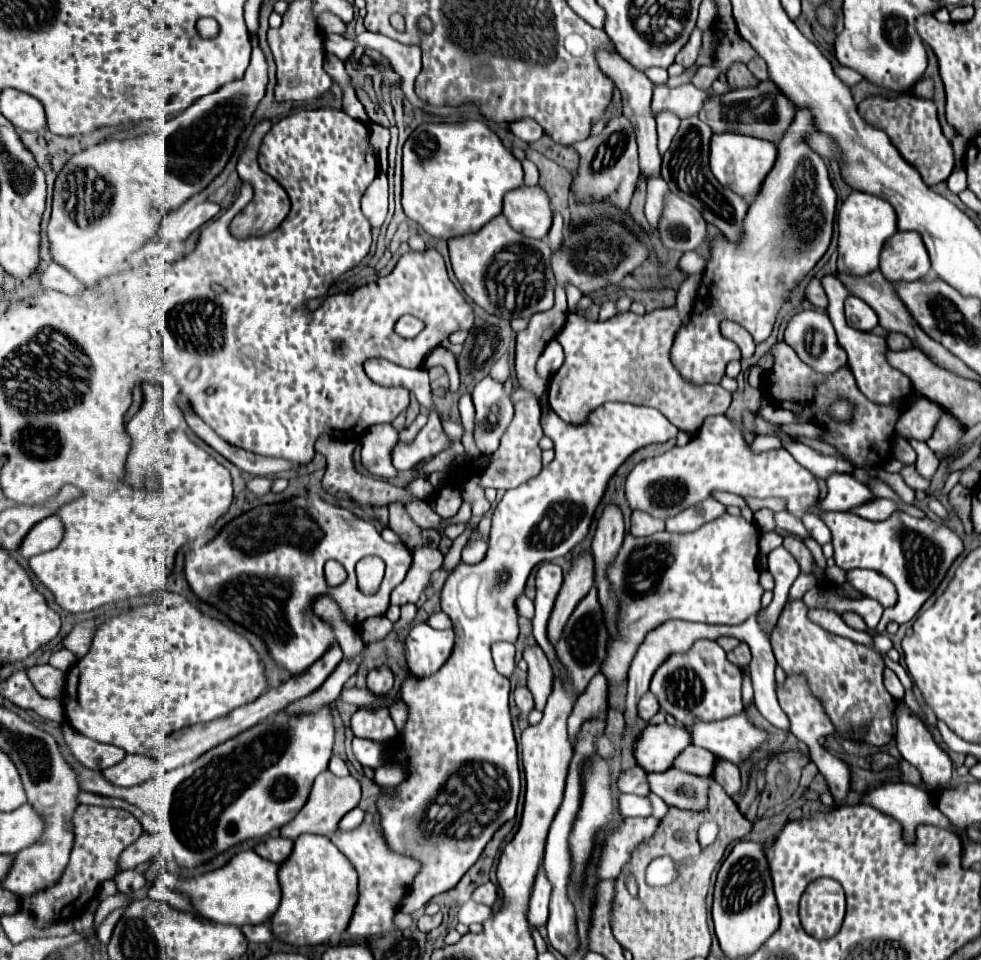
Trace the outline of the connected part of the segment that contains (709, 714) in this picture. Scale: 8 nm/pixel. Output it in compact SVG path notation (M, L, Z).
M696 640L688 652L672 654L656 670L650 692L658 698L660 708L672 714L680 724L714 722L738 714L742 706L742 670L728 662L726 652L712 640Z

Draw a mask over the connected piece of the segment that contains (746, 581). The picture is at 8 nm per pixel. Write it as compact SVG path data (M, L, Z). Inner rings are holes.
M720 516L718 520L712 520L704 524L704 528L698 528L690 534L670 534L670 532L656 532L646 538L634 538L626 536L624 544L620 548L620 554L616 562L608 570L608 578L612 582L612 590L620 602L620 636L612 640L612 646L608 650L606 660L602 662L602 674L608 678L608 682L622 682L626 678L628 666L642 644L644 636L656 628L658 624L664 624L666 620L688 620L688 622L706 622L706 624L742 624L748 616L760 610L760 598L762 598L762 586L758 584L758 570L756 570L756 558L758 558L758 536L760 530L756 524L746 522L742 516Z

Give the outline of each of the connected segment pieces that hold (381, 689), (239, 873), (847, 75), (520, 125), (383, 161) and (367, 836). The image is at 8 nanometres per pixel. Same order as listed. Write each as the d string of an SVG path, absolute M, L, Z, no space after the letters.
M380 666L368 672L368 690L376 696L386 696L394 688L394 674L390 666Z
M246 850L236 854L224 868L202 874L198 878L176 878L168 870L162 870L154 886L150 888L152 898L160 898L160 888L168 890L180 890L190 896L194 908L208 920L220 922L220 924L232 924L232 926L244 926L244 924L264 924L268 922L274 912L280 906L282 890L278 884L278 864L272 864L258 856L254 850Z
M834 68L836 70L836 76L846 84L846 86L854 86L854 84L858 84L862 78L860 78L860 72L856 72L856 70L852 70L852 68Z
M534 120L512 122L510 130L514 132L514 136L518 136L520 140L526 140L526 142L534 142L534 140L538 140L544 134L544 130L540 128L540 124L536 124Z
M368 122L368 130L370 130L370 144L374 150L374 156L380 162L380 172L386 174L388 170L388 144L390 144L390 130L376 124L376 122Z
M360 824L352 832L334 832L330 838L336 848L354 864L360 878L360 898L354 908L354 916L348 926L348 934L354 938L368 938L386 932L396 932L394 916L400 908L402 896L408 894L416 874L420 872L420 862L412 856L392 852L388 846L380 824Z

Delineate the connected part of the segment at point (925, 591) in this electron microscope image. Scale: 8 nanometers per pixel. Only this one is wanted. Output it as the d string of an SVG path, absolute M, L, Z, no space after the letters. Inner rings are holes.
M896 510L888 520L882 522L872 522L844 512L824 512L822 520L832 532L834 560L842 570L876 570L896 586L898 602L892 608L884 610L876 632L884 632L890 620L898 624L910 622L918 614L922 604L938 588L950 564L962 552L962 540L948 526L932 522L928 518L914 518L902 510Z

